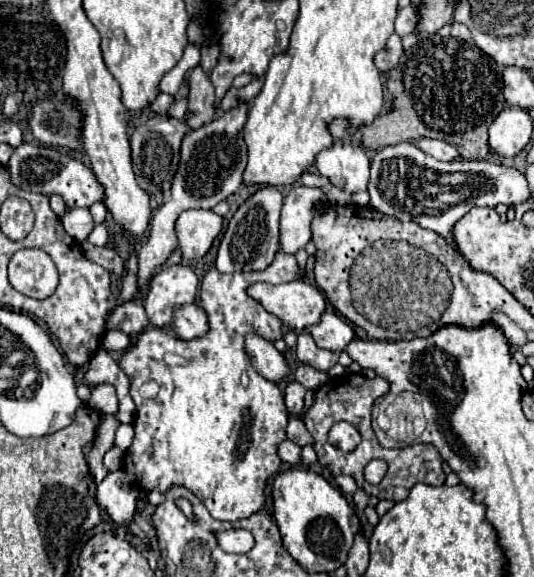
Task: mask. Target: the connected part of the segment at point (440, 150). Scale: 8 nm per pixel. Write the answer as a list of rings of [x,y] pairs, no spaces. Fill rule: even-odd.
[[[419,138],[419,140],[413,140],[413,144],[423,150],[425,154],[437,158],[437,160],[443,160],[443,162],[449,162],[449,160],[455,160],[459,156],[457,148],[443,142],[443,140],[433,140],[433,138]]]

